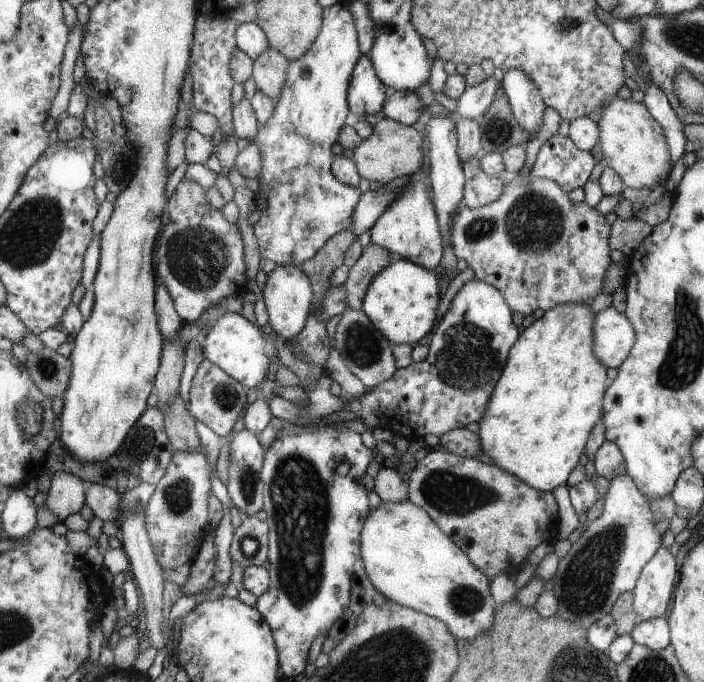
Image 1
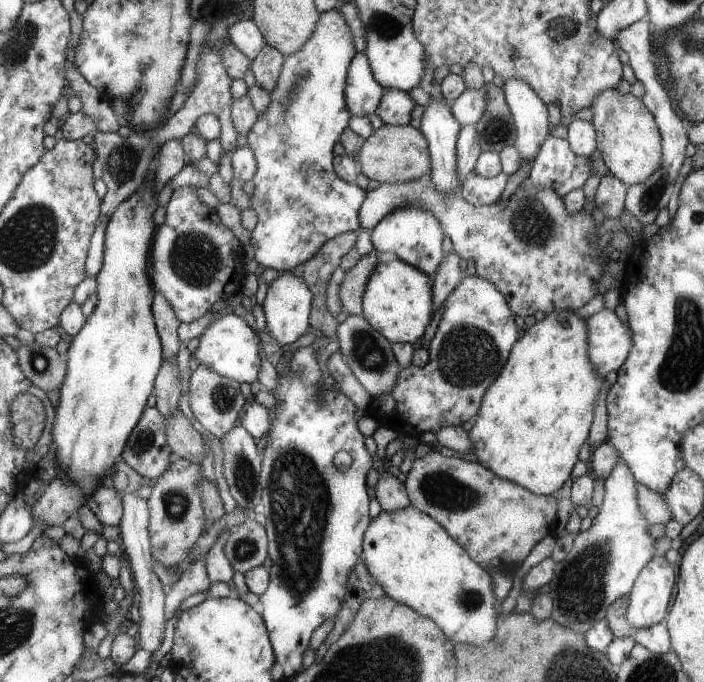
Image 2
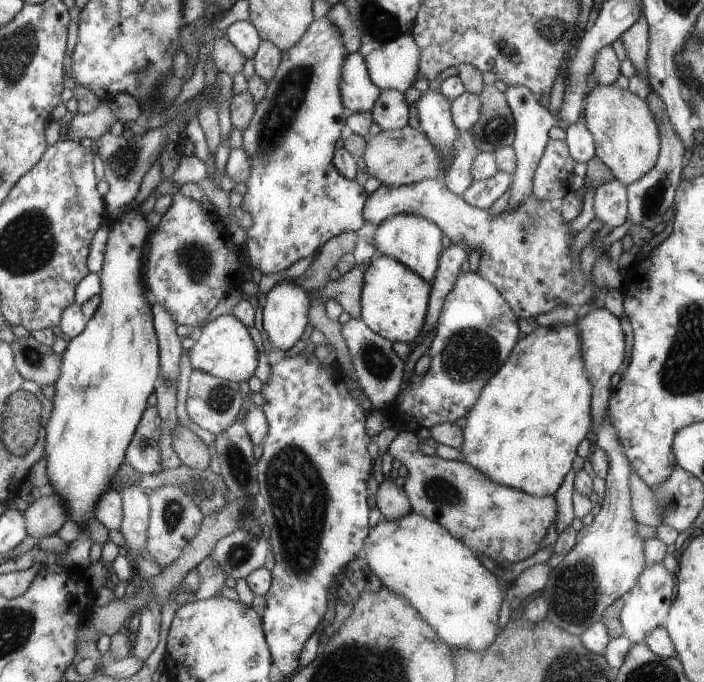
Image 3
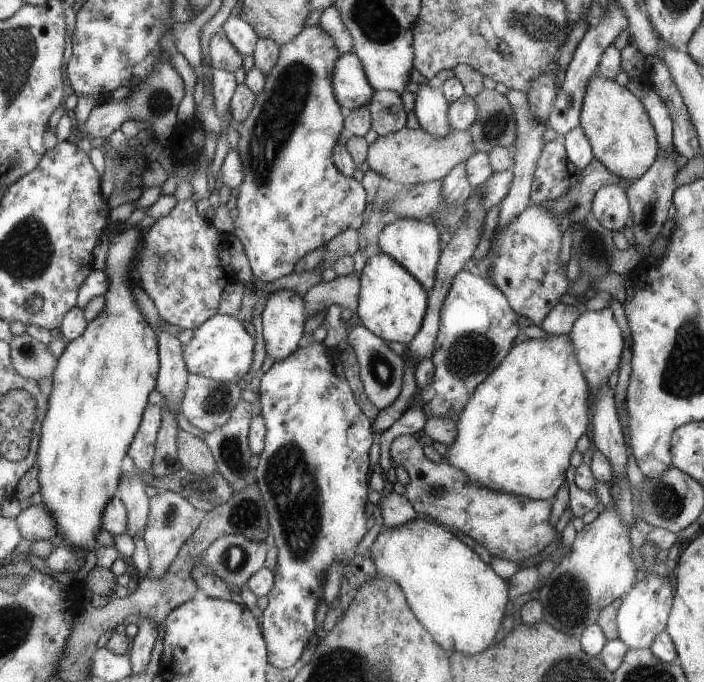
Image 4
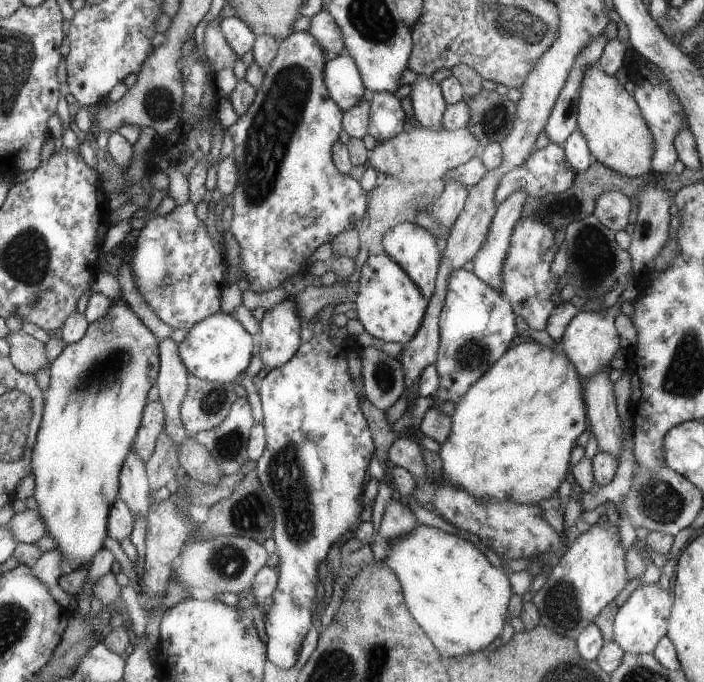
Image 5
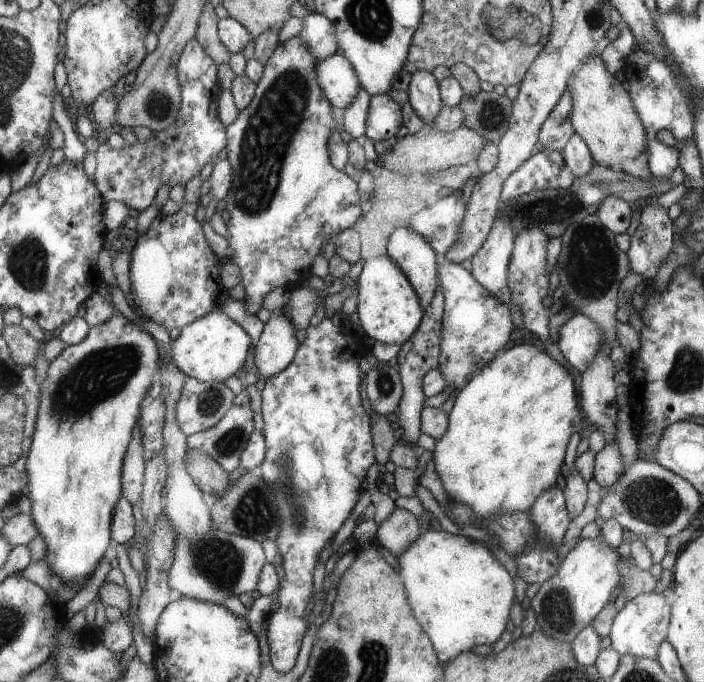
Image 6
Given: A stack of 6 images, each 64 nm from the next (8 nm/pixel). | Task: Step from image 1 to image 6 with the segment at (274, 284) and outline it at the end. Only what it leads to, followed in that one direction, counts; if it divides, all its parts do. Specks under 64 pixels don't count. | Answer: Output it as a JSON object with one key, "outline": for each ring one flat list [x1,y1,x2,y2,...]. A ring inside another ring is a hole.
{"outline":[[278,310,271,313,254,345,251,359,251,367,259,374,259,378,268,380,269,377,281,372,293,360,299,345,295,339,296,331,296,326,293,326,293,323,283,313,279,313]]}

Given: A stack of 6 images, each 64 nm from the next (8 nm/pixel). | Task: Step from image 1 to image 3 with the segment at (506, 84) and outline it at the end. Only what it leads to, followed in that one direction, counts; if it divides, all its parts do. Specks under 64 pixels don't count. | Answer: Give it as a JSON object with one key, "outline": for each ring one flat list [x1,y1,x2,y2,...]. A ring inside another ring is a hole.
{"outline":[[508,86,504,96,508,102,508,107,511,108,512,118,515,120,515,140,511,146,516,162,505,206,505,212,509,212,509,210,515,210,519,204,523,204,527,200,527,196,532,194,533,172,535,172,537,162,539,162,545,144,549,140,548,130,557,125,557,122,553,120,550,112,539,104,538,97,533,95,533,92,527,90,525,86]]}

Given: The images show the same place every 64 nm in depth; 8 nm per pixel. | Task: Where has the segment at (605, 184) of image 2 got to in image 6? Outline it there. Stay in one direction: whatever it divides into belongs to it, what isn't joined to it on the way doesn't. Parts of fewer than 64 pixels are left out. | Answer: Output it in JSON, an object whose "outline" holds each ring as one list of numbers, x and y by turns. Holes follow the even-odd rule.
{"outline":[[609,195,600,200,594,212,601,224,614,235,625,232,631,220,631,204,622,198]]}

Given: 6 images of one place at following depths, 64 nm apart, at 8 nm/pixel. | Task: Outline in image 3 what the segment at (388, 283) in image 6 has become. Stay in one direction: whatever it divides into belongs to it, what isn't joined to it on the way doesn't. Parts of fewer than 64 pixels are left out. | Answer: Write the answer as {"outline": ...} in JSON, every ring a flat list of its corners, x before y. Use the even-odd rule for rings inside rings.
{"outline":[[376,253,364,268,364,285,360,293,360,318,363,323,378,336,393,343,412,346,420,337,427,317,430,284,414,274,407,266,389,256]]}

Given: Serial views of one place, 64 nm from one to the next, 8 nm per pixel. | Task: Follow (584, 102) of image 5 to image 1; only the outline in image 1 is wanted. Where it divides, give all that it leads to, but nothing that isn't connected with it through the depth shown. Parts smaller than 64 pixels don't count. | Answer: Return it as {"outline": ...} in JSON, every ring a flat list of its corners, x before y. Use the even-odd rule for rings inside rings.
{"outline":[[611,98,601,106,603,112,598,124,598,143,601,145,600,163,611,167,623,181,625,187,632,189,653,188,669,175,673,164,668,151,664,129,652,118,643,102,629,98]]}

